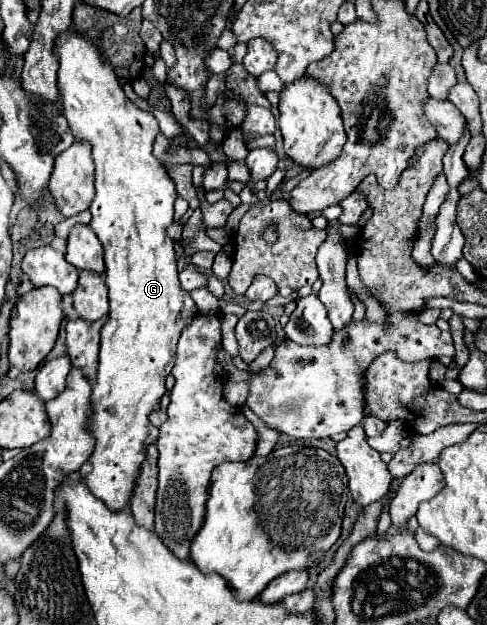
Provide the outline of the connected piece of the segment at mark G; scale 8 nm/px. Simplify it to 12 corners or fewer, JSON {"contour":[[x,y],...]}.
{"contour":[[57,39],[63,115],[91,143],[89,227],[109,317],[91,391],[93,469],[133,497],[149,413],[197,315],[153,113],[97,47]]}

